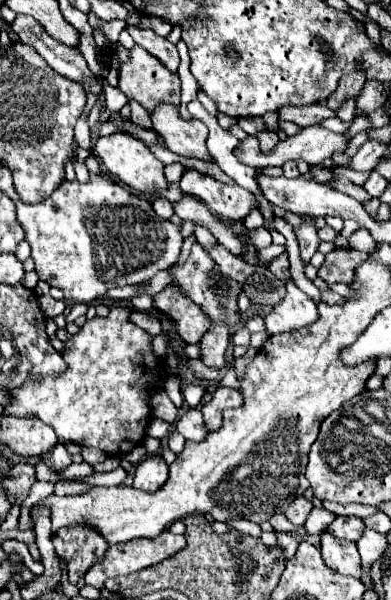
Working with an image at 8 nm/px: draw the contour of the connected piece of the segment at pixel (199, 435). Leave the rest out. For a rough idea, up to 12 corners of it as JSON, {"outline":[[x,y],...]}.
{"outline":[[190,408],[176,424],[186,440],[204,440],[202,412]]}

